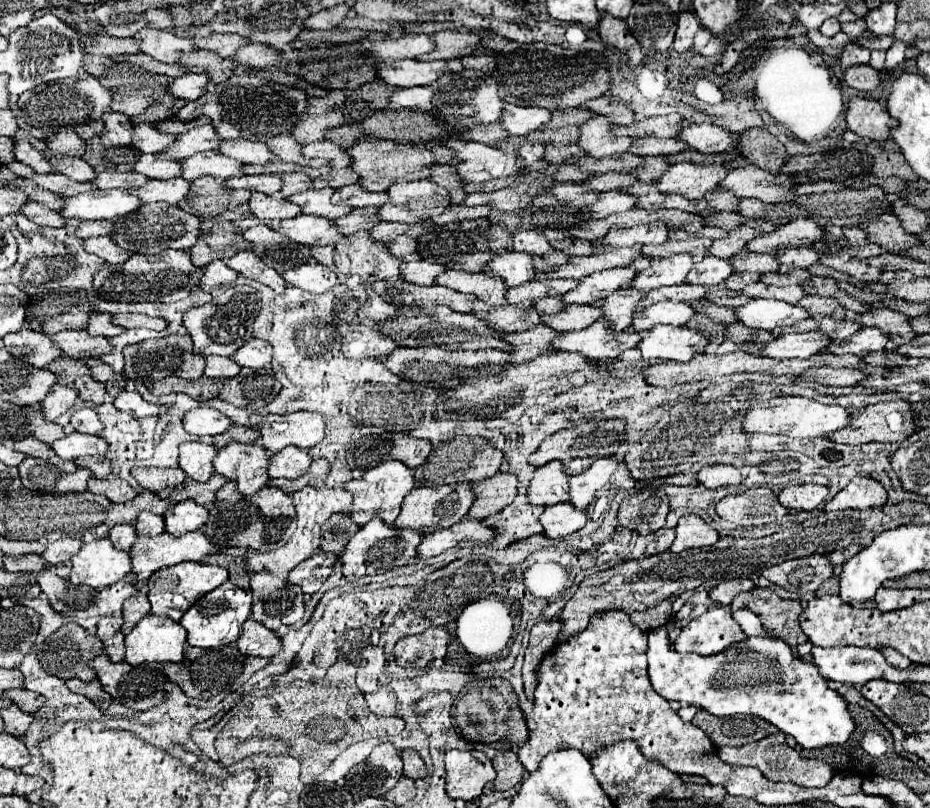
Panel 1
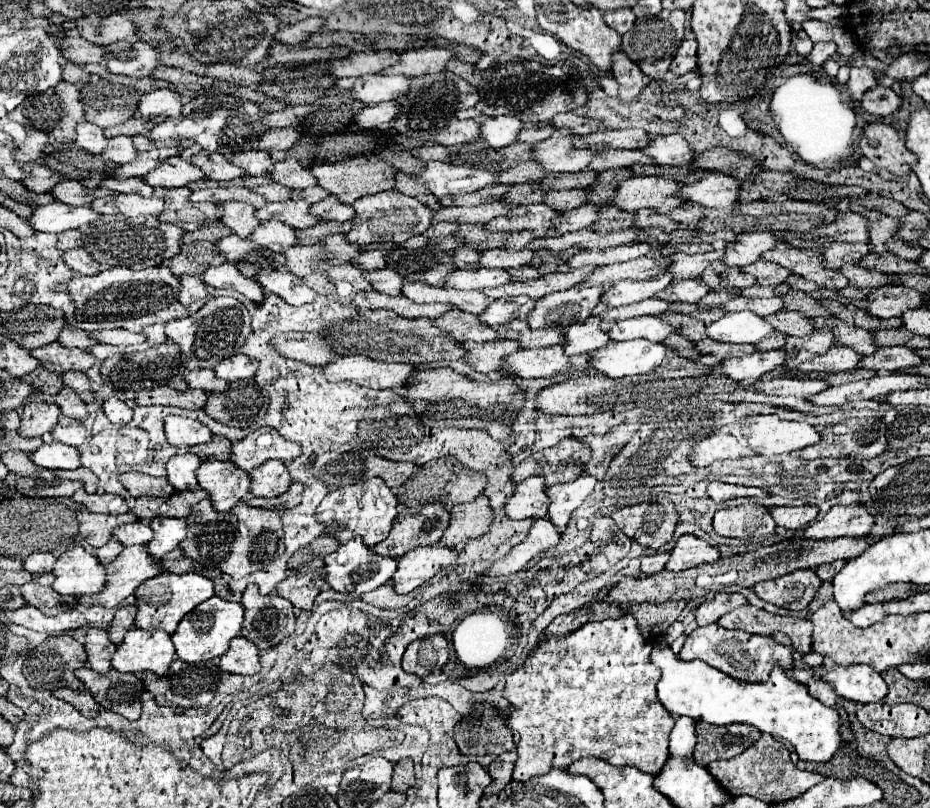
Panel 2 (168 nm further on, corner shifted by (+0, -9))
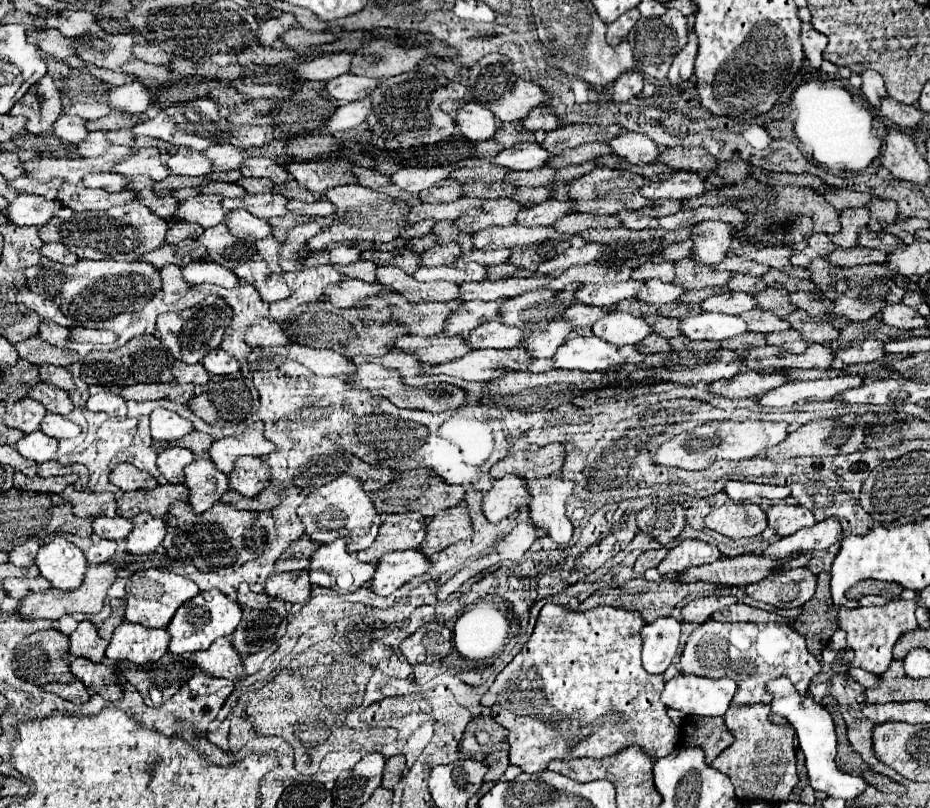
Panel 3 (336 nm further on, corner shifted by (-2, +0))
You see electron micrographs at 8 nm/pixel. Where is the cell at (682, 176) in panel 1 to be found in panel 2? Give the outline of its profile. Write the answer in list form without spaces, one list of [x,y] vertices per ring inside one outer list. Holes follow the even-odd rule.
[[[634,176],[618,186],[618,194],[610,200],[610,204],[628,212],[654,208],[668,214],[676,206],[684,204],[682,198],[674,198],[674,190],[678,190],[678,186],[682,186],[682,182],[664,176]]]

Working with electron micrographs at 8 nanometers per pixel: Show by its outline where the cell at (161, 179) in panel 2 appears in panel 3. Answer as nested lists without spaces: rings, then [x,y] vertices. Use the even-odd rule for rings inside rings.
[[[144,147],[126,157],[122,163],[116,163],[110,171],[126,177],[132,175],[148,175],[152,181],[162,181],[168,177],[168,167],[164,167],[164,159],[156,147]]]

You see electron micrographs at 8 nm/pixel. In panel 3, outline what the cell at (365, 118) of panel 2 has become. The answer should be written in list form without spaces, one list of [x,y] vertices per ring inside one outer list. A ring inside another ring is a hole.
[[[368,99],[354,101],[354,103],[344,103],[328,117],[328,121],[324,125],[324,131],[328,135],[336,135],[340,131],[354,129],[354,127],[358,127],[366,121],[366,117],[370,115],[370,109],[372,109],[372,103]]]

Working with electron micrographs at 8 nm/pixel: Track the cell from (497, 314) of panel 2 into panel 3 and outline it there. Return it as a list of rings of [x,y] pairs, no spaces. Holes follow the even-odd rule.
[[[470,301],[464,303],[460,309],[456,309],[452,313],[452,317],[448,319],[448,325],[444,329],[444,335],[464,335],[464,331],[476,329],[476,325],[482,325],[484,321],[492,321],[492,319],[500,319],[498,313],[498,305],[502,305],[504,301]]]

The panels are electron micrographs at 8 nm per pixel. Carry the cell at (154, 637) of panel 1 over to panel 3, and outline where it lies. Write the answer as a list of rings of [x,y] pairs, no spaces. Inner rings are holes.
[[[122,621],[108,643],[106,657],[112,663],[122,659],[136,665],[154,663],[168,651],[168,643],[170,635],[166,629],[146,629],[138,623]]]

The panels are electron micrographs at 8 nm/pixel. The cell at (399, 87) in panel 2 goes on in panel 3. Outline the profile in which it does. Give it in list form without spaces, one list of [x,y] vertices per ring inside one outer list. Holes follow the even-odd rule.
[[[344,73],[332,81],[326,83],[324,91],[336,99],[336,101],[360,101],[366,99],[368,93],[378,85],[376,79],[370,77],[358,77],[352,73]]]

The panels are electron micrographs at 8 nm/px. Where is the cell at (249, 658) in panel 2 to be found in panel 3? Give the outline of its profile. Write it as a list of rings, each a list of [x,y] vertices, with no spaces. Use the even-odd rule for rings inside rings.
[[[220,637],[210,649],[194,653],[192,661],[200,671],[208,673],[210,677],[224,677],[230,681],[244,677],[242,659],[226,637]]]

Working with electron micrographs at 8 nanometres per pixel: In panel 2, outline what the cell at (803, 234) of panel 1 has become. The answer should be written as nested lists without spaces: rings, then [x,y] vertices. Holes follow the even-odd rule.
[[[750,232],[750,234],[740,234],[740,240],[730,242],[726,246],[726,256],[724,264],[728,266],[738,266],[744,268],[746,264],[754,264],[762,260],[762,256],[768,250],[774,250],[782,246],[784,242],[774,234],[774,232]]]

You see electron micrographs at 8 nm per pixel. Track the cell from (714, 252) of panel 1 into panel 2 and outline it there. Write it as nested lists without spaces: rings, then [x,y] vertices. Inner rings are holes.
[[[674,254],[672,256],[672,264],[670,264],[670,270],[674,274],[674,280],[684,280],[684,278],[700,278],[702,276],[702,270],[706,266],[710,266],[712,262],[708,260],[708,256],[704,254]]]

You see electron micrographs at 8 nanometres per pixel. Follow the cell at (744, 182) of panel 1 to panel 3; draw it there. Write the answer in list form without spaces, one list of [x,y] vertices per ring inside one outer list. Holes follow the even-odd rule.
[[[674,173],[664,181],[646,181],[640,187],[640,195],[646,199],[688,199],[704,193],[706,181],[698,173]]]

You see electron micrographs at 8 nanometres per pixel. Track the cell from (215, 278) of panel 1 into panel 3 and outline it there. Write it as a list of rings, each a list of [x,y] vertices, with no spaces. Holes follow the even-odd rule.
[[[164,265],[160,269],[160,277],[162,277],[162,293],[164,293],[162,301],[168,305],[178,301],[180,297],[184,297],[190,289],[190,285],[182,279],[180,267],[176,267],[176,265]]]

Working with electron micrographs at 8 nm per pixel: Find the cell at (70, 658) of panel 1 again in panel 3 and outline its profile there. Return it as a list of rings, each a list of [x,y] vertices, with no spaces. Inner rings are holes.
[[[48,629],[24,637],[18,643],[18,659],[14,663],[16,675],[34,685],[46,685],[50,681],[70,683],[74,675],[70,673],[66,655],[68,655],[68,637],[60,631]]]

